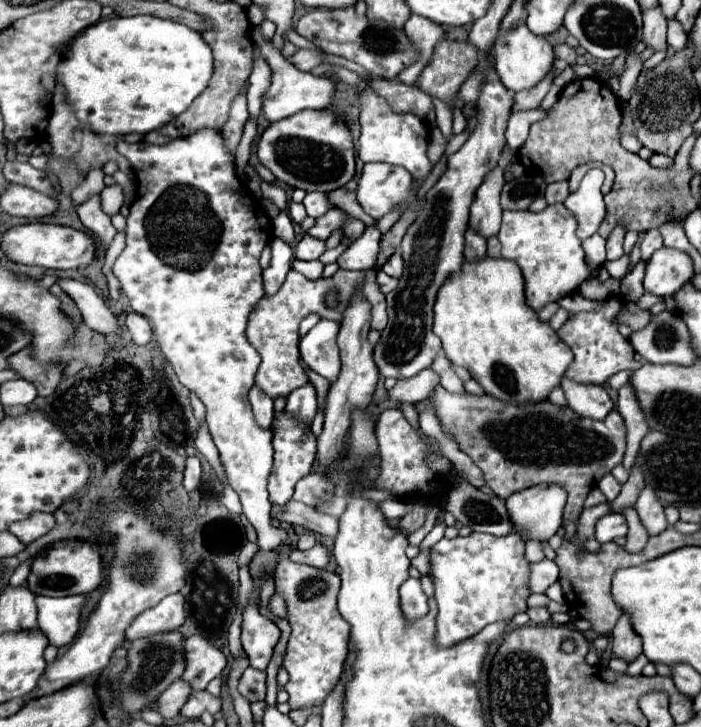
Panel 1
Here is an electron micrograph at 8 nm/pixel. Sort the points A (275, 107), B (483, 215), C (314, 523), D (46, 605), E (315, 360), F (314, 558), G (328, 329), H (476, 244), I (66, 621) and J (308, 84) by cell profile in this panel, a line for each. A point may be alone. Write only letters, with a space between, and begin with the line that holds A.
A J
B
C
D I
E G
F
H

